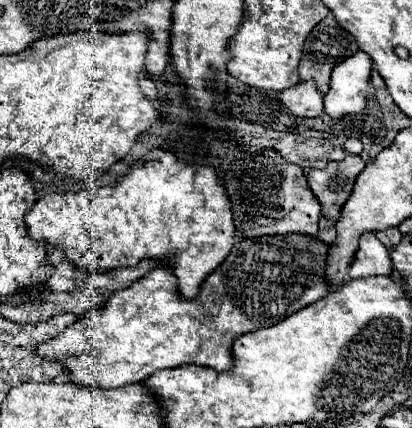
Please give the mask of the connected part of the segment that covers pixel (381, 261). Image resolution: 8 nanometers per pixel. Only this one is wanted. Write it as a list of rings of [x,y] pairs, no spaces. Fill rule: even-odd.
[[[370,232],[360,238],[360,248],[348,268],[350,278],[366,276],[394,276],[388,248]]]

